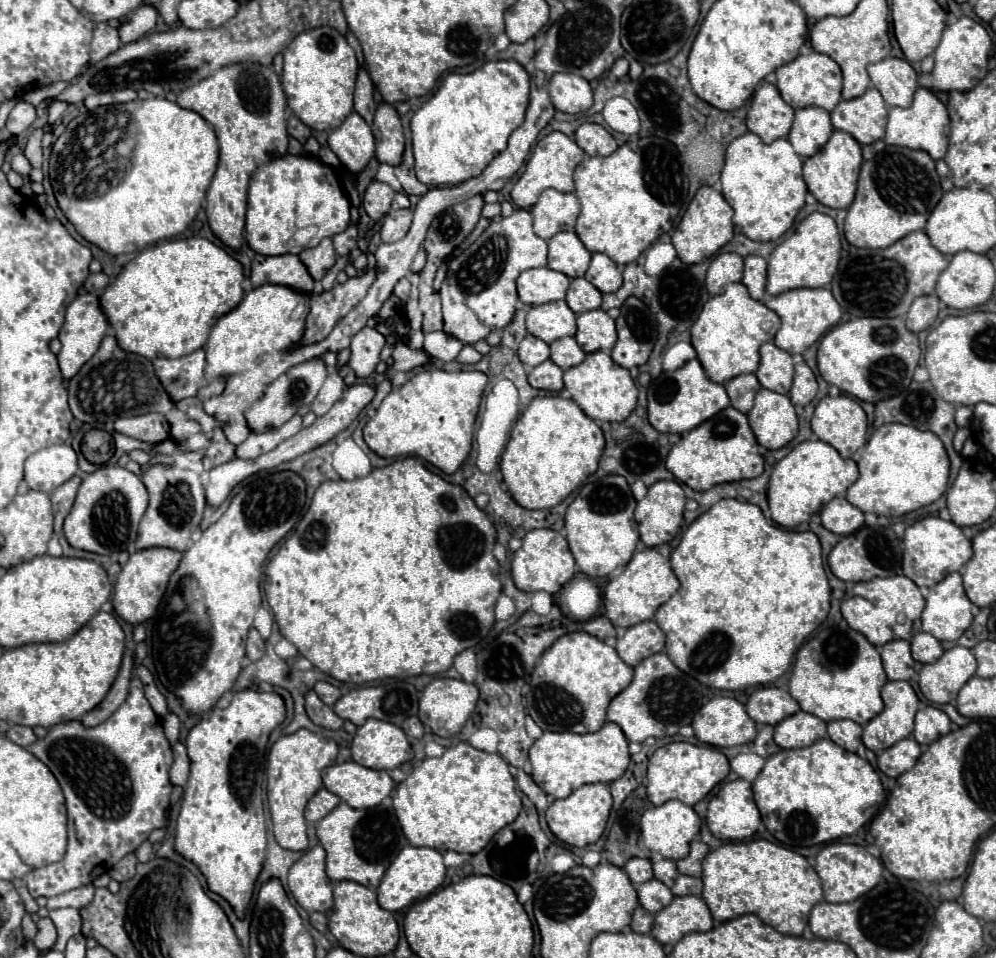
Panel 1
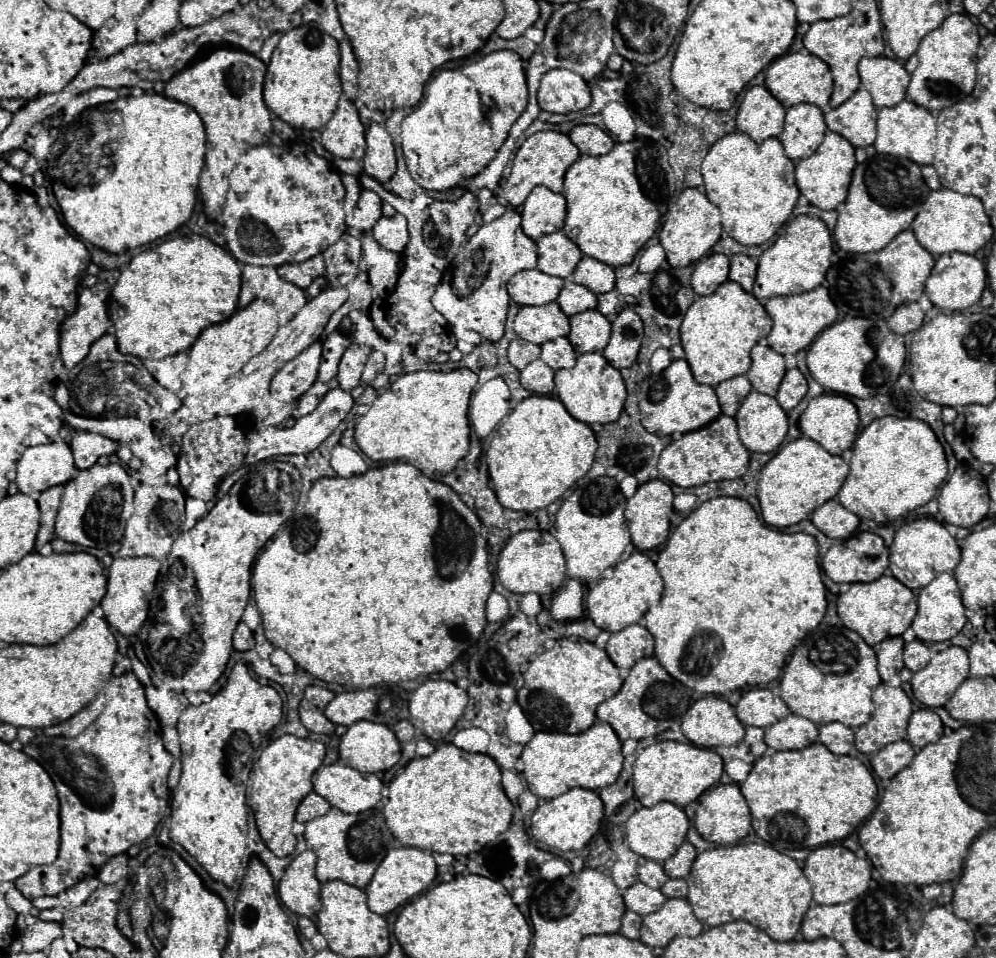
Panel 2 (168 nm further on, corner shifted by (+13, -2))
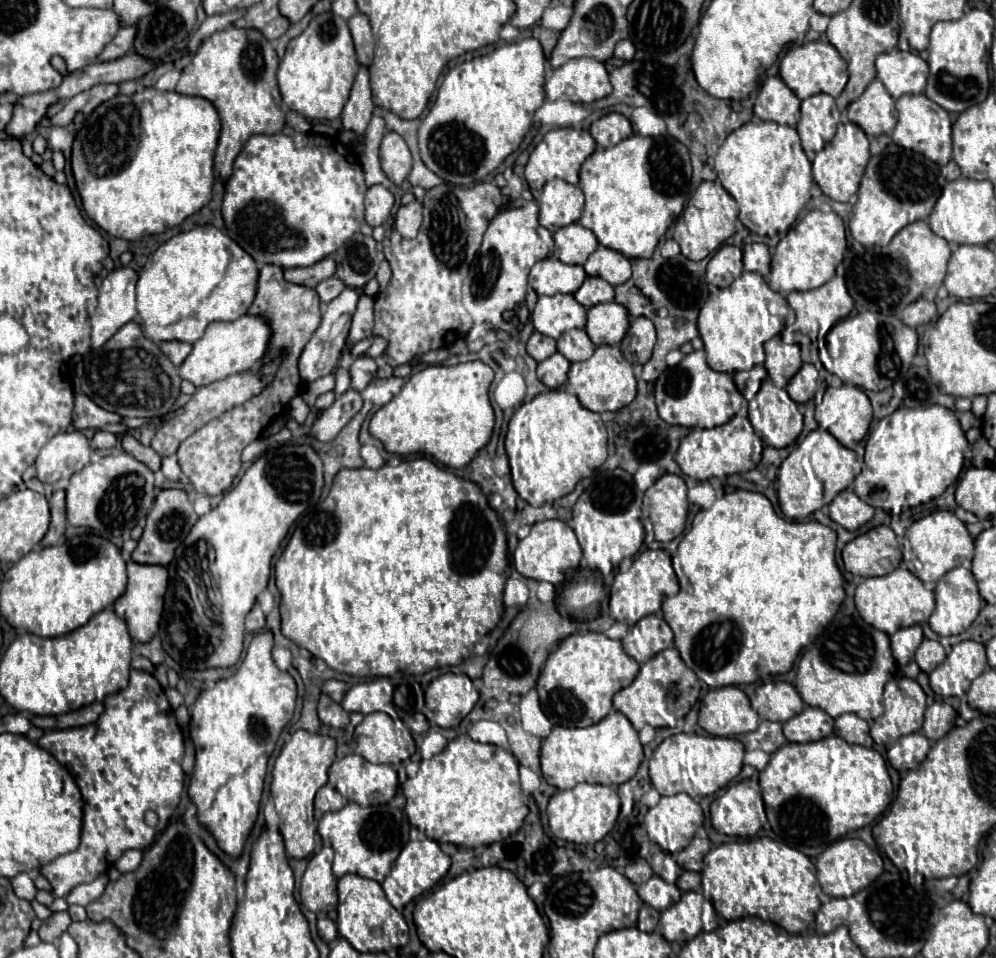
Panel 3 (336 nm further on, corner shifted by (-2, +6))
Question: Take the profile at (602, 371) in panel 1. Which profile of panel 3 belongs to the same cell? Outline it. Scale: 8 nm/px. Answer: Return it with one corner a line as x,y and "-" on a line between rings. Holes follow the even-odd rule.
598,345
594,355
582,363
572,363
568,371
568,385
580,403
596,413
618,411
636,397
636,379
632,363
628,363
618,345

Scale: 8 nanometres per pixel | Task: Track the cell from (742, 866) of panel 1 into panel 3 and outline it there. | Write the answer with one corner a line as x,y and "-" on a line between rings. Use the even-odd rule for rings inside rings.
770,837
734,840
710,849
704,857
702,889
704,897
712,901
716,913
726,921
754,915
788,933
802,933
814,923
822,905
814,863
798,849

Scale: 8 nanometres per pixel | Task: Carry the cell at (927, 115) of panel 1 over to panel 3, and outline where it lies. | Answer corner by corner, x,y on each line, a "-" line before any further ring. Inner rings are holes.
904,95
896,101
896,109
898,109
898,125
892,131
894,143
904,149
922,153
940,167
946,165
952,159
952,121
948,111
924,95

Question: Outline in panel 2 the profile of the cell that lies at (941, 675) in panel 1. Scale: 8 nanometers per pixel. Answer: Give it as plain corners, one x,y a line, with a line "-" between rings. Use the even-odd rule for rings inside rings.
947,647
913,673
913,693
927,707
945,705
959,683
967,677
967,671
969,661
965,651
961,647

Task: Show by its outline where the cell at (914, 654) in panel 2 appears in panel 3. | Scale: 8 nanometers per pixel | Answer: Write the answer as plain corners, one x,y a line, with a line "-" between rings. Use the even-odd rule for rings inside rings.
924,639
916,651
916,663
924,673
934,671
946,659
946,651
938,641

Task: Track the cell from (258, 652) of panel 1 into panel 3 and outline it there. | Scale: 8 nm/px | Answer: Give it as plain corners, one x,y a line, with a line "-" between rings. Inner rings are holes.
256,603
252,607
252,611
246,615
246,629
248,631
262,631
266,627
266,619
264,619
264,613
260,609
260,605

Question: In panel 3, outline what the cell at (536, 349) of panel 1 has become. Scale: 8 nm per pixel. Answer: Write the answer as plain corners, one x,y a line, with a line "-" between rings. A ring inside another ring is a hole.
538,331
532,333
532,337
528,339
528,353
536,359
536,361
544,361
548,359
552,353
556,353
556,341
552,337
546,337

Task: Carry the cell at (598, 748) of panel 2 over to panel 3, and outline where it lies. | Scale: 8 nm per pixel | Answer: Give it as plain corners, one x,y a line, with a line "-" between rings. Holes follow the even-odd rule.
610,711
600,723
578,729
578,727
554,727
552,733
542,741
542,775
546,783
558,789
572,789
578,783
600,783
600,785
622,785
630,781
644,757
640,747
638,731
620,713

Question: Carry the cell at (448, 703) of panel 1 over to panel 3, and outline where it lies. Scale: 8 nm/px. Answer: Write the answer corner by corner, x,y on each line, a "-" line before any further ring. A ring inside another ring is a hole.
444,673
425,691
423,714
431,726
458,727
478,701
478,691
468,675

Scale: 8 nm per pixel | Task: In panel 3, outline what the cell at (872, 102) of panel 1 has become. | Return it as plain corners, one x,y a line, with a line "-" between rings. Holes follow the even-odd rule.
874,79
862,97
848,105
848,119
864,129
868,137
890,133
896,125
894,99
886,91
880,79

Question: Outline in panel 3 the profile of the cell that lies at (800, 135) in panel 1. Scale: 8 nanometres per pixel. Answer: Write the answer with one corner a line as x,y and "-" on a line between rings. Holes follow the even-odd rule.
818,93
804,99
802,117
796,125
804,151
818,153
820,149
824,149
824,145
834,137
838,123
840,123
840,113
836,109
834,97

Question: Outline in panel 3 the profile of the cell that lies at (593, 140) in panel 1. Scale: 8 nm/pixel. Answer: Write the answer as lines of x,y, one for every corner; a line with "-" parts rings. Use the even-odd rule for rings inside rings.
608,113
592,123
590,133
600,147
614,147
632,135
632,125
624,115

